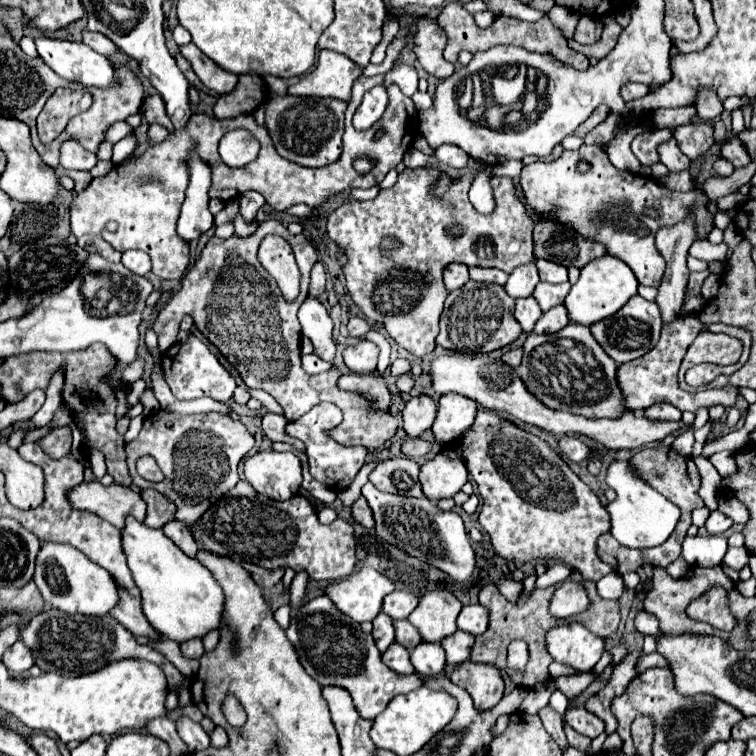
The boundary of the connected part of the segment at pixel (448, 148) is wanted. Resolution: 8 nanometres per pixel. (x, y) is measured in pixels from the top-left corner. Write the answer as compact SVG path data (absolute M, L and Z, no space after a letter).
M444 144L444 146L436 148L434 154L432 154L432 158L436 158L438 162L442 162L442 164L446 164L450 168L456 168L456 170L464 168L466 160L468 160L466 152L462 148L456 148L454 144Z

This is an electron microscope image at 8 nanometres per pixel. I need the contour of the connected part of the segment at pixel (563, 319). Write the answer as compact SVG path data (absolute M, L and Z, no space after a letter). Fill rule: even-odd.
M560 304L556 308L550 308L548 312L542 314L542 318L536 322L534 332L536 334L552 334L562 330L568 324L568 316L566 316L566 308Z

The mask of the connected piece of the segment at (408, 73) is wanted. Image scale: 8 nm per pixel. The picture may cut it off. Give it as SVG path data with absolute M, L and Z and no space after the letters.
M396 62L394 68L386 74L386 82L398 84L402 94L406 96L412 96L414 92L418 92L418 72L414 66L408 66L408 64Z

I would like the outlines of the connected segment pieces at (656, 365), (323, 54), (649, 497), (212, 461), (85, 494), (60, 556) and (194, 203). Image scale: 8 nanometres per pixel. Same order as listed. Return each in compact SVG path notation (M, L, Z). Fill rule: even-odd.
M680 314L672 324L662 326L662 336L660 342L652 348L652 352L644 354L638 360L632 360L628 364L620 366L620 388L624 392L624 402L628 404L630 410L638 410L638 408L648 408L652 404L662 404L662 402L670 402L676 408L684 408L684 410L694 410L694 408L710 408L710 406L734 406L738 390L736 388L720 388L720 390L702 390L702 392L686 392L678 386L677 374L680 370L680 364L686 354L686 350L690 348L690 344L694 342L694 338L700 332L700 322L698 316L694 314Z
M320 50L318 64L300 78L298 84L288 88L292 96L318 96L318 98L340 98L344 102L352 96L352 84L362 76L358 64L352 64L346 56L332 50Z
M614 460L608 468L608 486L616 492L616 500L606 506L612 520L610 534L628 548L654 548L668 540L672 530L680 520L680 508L666 500L660 492L652 490L638 476L630 472L630 464L624 460Z
M158 410L146 416L144 426L136 440L126 444L128 468L138 488L154 488L176 504L176 520L188 526L196 524L204 512L220 500L228 490L238 484L238 462L252 450L254 436L246 426L230 416L216 412L210 414L178 414L170 410ZM140 456L152 456L162 474L162 482L148 482L136 472L136 460Z
M98 480L78 484L68 492L68 502L72 508L82 508L98 514L116 528L124 528L124 518L132 514L136 520L144 520L146 504L138 492L126 486L110 484L104 486Z
M44 542L38 558L36 558L36 574L34 582L38 580L38 590L44 596L44 602L50 608L68 612L68 614L84 614L84 616L110 616L110 610L120 604L118 588L108 574L108 570L100 568L98 564L90 562L80 550L68 544L54 544Z
M196 146L190 150L188 158L188 172L190 172L190 184L186 188L186 200L182 204L182 212L178 218L178 234L192 242L194 238L202 236L212 228L212 214L208 210L208 188L212 186L212 170L200 160Z

